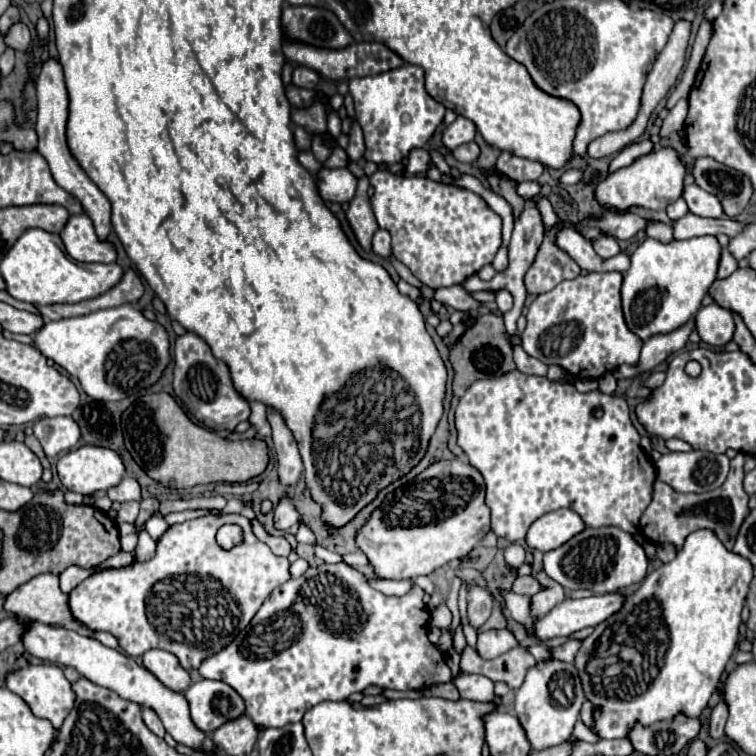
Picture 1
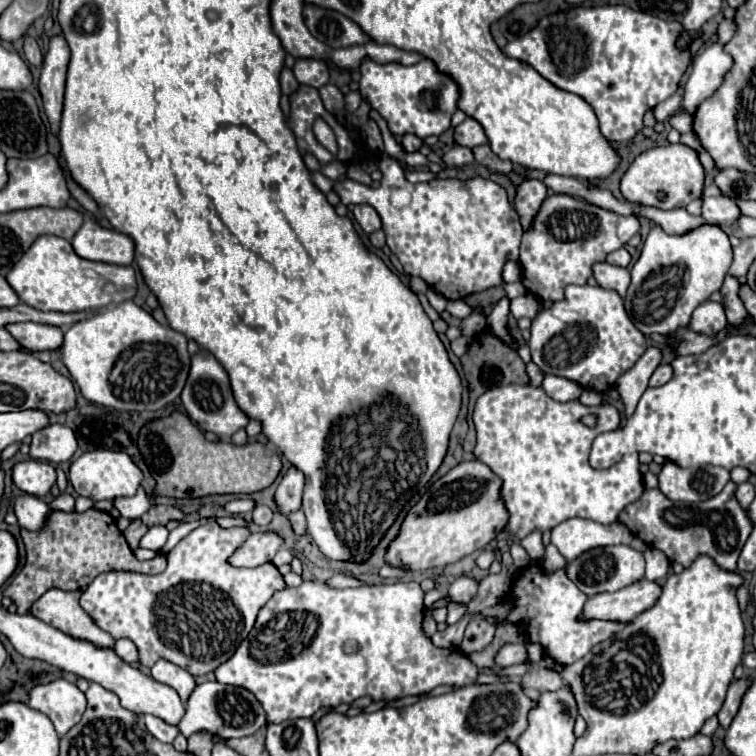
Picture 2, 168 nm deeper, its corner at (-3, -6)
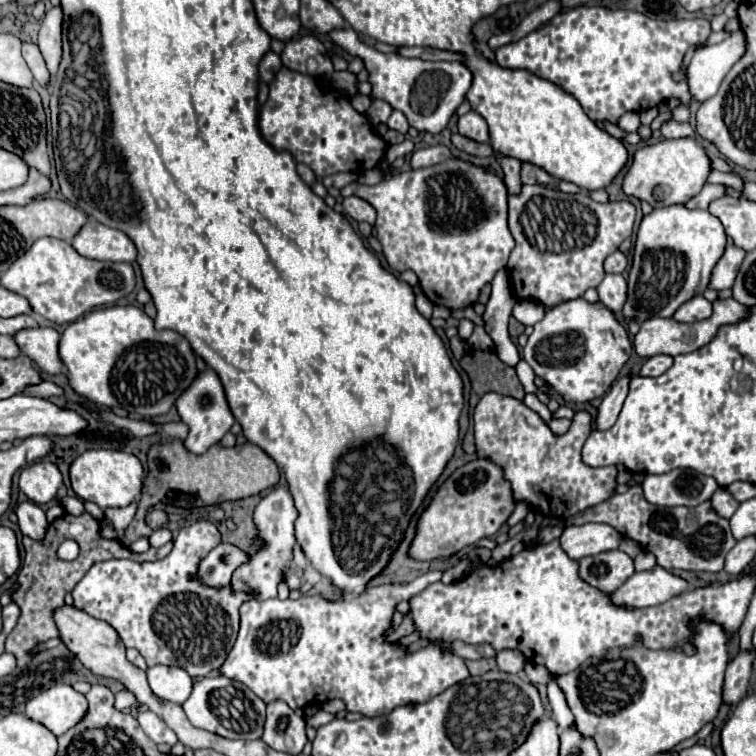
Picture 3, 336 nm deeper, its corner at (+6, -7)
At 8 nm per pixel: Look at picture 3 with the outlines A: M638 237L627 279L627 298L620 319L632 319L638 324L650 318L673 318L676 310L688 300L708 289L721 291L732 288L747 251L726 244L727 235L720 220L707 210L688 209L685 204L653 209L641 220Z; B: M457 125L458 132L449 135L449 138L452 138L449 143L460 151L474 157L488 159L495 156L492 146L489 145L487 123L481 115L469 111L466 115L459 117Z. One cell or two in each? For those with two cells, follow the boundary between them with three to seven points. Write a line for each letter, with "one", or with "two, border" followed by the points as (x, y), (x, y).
A: two, border (727, 245), (711, 270), (709, 286)
B: two, border (457, 133), (473, 141), (488, 142)

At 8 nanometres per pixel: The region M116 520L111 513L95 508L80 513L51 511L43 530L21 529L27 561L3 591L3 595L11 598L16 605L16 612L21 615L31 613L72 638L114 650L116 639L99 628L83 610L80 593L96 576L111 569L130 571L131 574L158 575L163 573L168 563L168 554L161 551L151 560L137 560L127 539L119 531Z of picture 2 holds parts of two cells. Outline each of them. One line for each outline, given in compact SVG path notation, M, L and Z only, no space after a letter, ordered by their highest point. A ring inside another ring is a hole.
M95 508L80 513L51 511L43 530L21 529L20 535L25 543L27 561L3 591L3 595L11 598L16 605L16 612L21 615L29 614L32 604L53 588L82 592L96 576L111 569L140 575L163 573L168 563L168 554L160 551L155 558L140 562L133 555L125 536L119 531L116 520L111 513Z
M58 588L46 591L30 607L30 613L61 632L114 650L116 639L97 626L93 618L80 605L80 591L63 591Z

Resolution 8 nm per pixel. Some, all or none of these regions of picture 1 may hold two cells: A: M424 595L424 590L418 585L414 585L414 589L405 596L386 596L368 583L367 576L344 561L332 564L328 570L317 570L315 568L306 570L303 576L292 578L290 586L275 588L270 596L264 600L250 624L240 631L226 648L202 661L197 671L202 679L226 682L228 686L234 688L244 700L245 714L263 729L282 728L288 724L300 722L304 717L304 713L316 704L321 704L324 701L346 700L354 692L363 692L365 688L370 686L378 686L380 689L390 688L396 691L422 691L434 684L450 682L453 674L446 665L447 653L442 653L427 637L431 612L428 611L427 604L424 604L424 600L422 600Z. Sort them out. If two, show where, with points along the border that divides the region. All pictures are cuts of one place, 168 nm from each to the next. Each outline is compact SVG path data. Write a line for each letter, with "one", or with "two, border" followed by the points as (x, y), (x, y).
A: one

